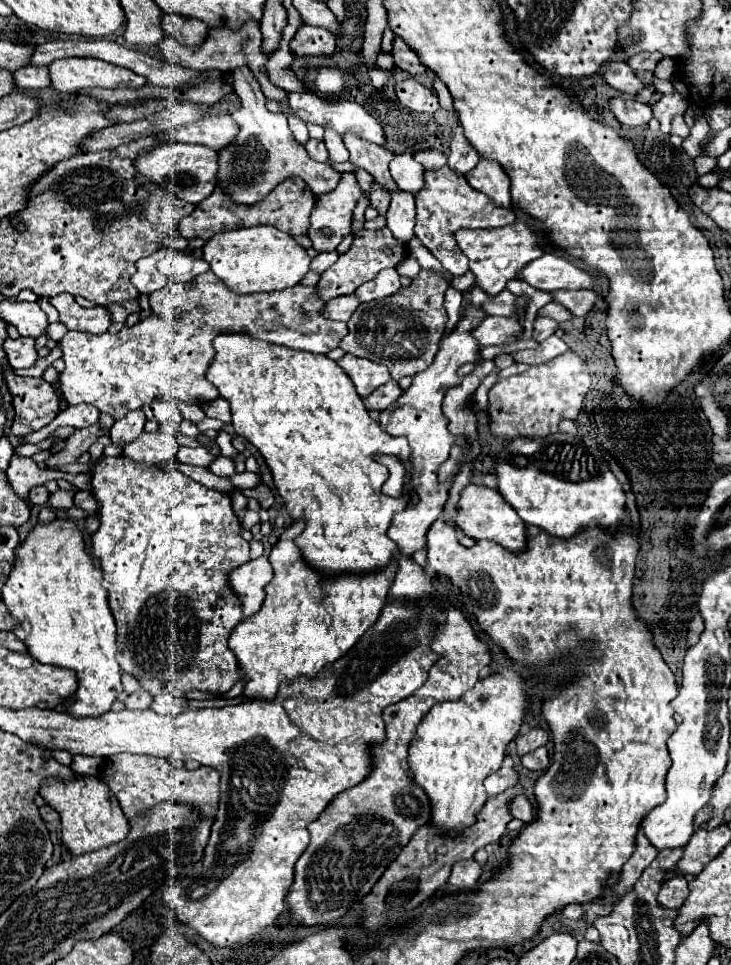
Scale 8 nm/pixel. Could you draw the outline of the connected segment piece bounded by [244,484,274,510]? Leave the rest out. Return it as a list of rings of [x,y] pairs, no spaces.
[[[260,484],[260,486],[256,486],[256,488],[248,489],[244,494],[246,494],[248,498],[258,500],[260,508],[264,508],[264,510],[268,510],[268,508],[274,504],[274,494],[270,492],[270,488],[268,488],[266,484]]]

